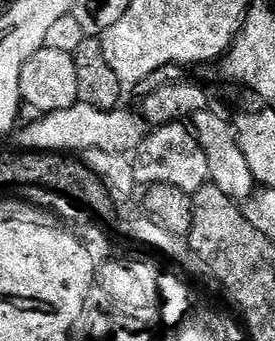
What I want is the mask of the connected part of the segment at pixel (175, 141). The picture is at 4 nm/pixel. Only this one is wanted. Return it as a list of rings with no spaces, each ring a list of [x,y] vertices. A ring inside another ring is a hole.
[[[184,122],[158,126],[156,129],[150,130],[132,156],[132,160],[135,177],[138,184],[141,185],[148,185],[150,183],[175,185],[177,189],[183,189],[187,194],[194,196],[199,189],[203,189],[206,183],[210,182],[207,153],[202,149],[201,142],[197,139],[196,134]]]

